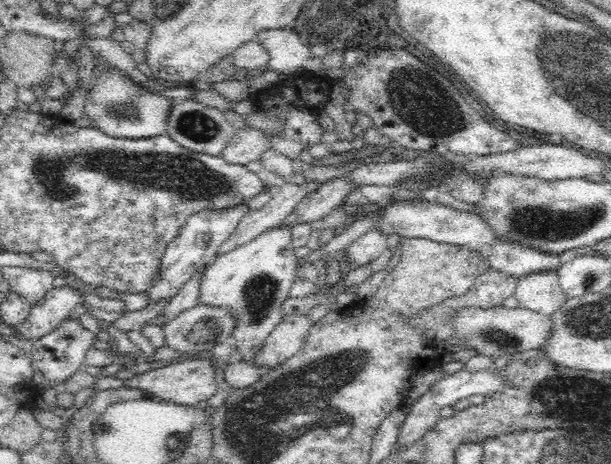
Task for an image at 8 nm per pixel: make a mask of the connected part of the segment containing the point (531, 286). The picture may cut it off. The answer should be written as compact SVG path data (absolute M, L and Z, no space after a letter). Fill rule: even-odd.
M537 272L520 279L514 297L519 301L519 306L551 316L569 300L569 296L560 288L556 272Z

